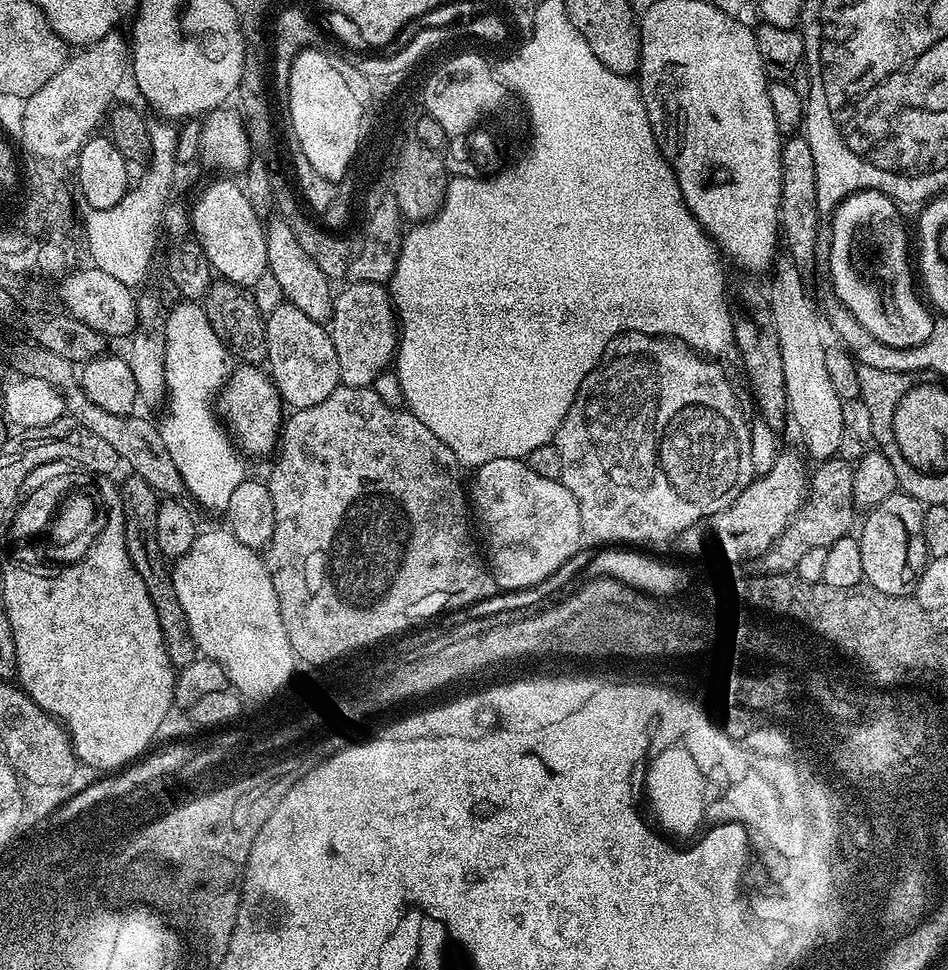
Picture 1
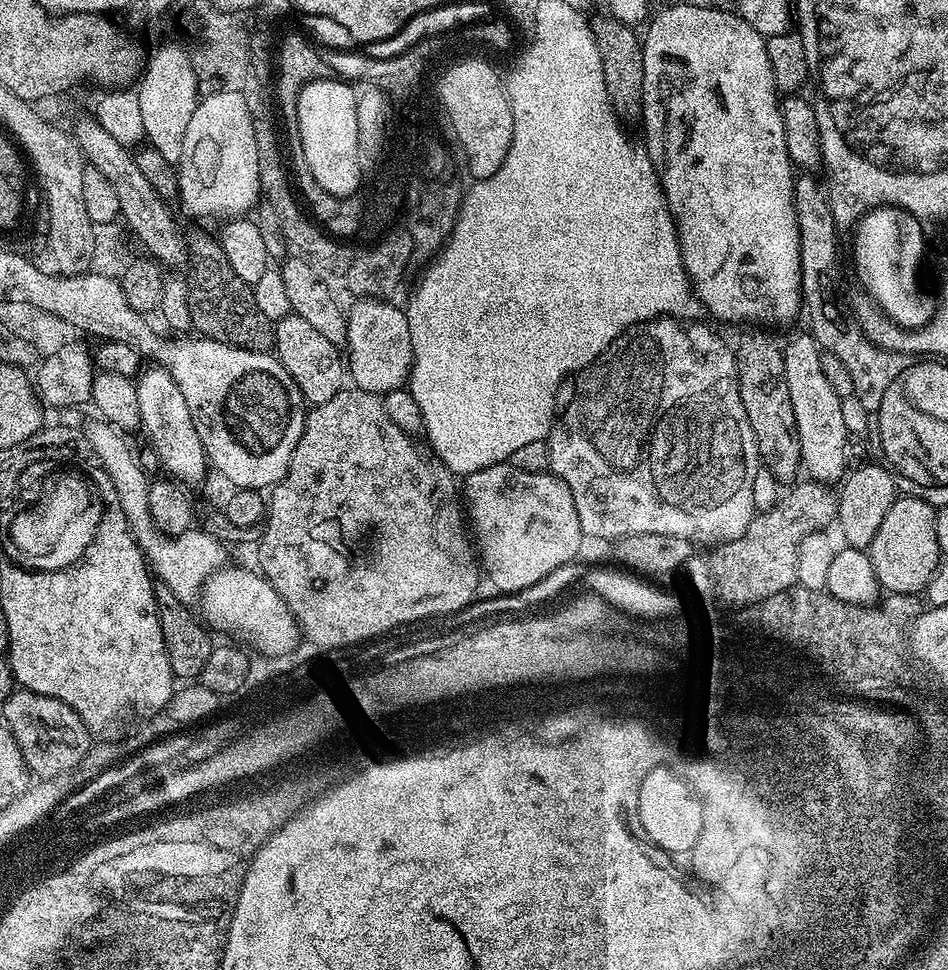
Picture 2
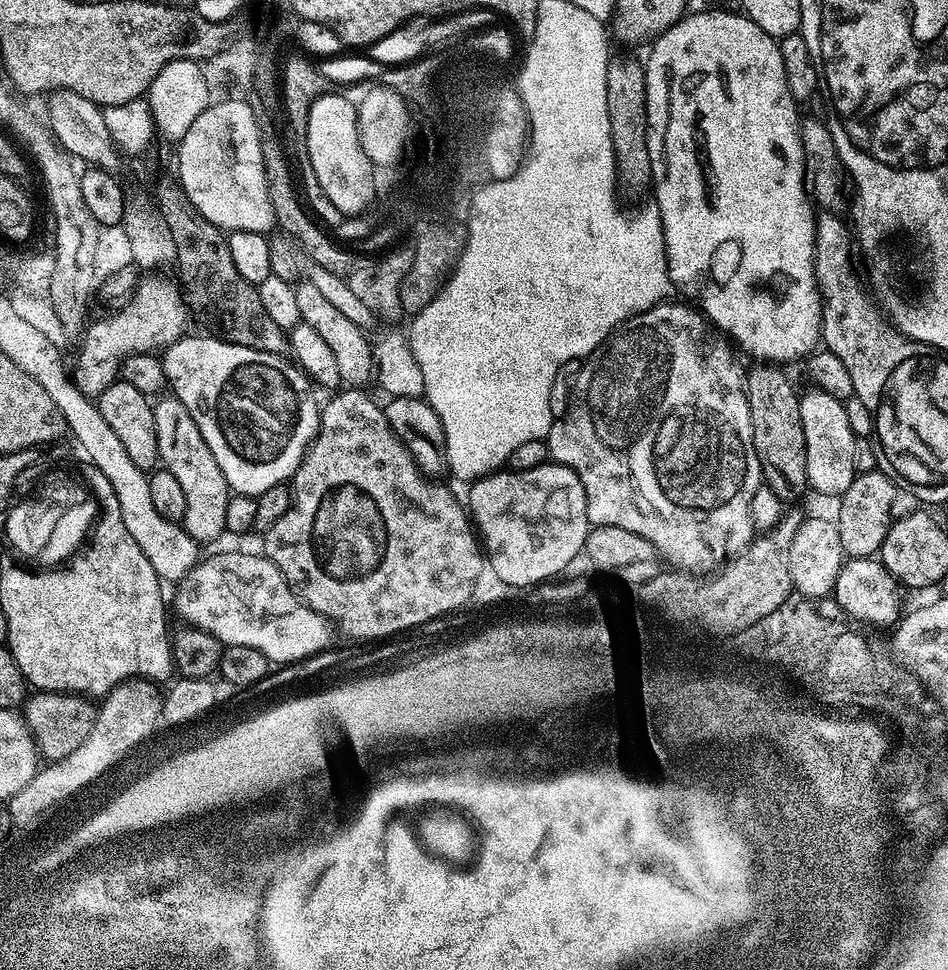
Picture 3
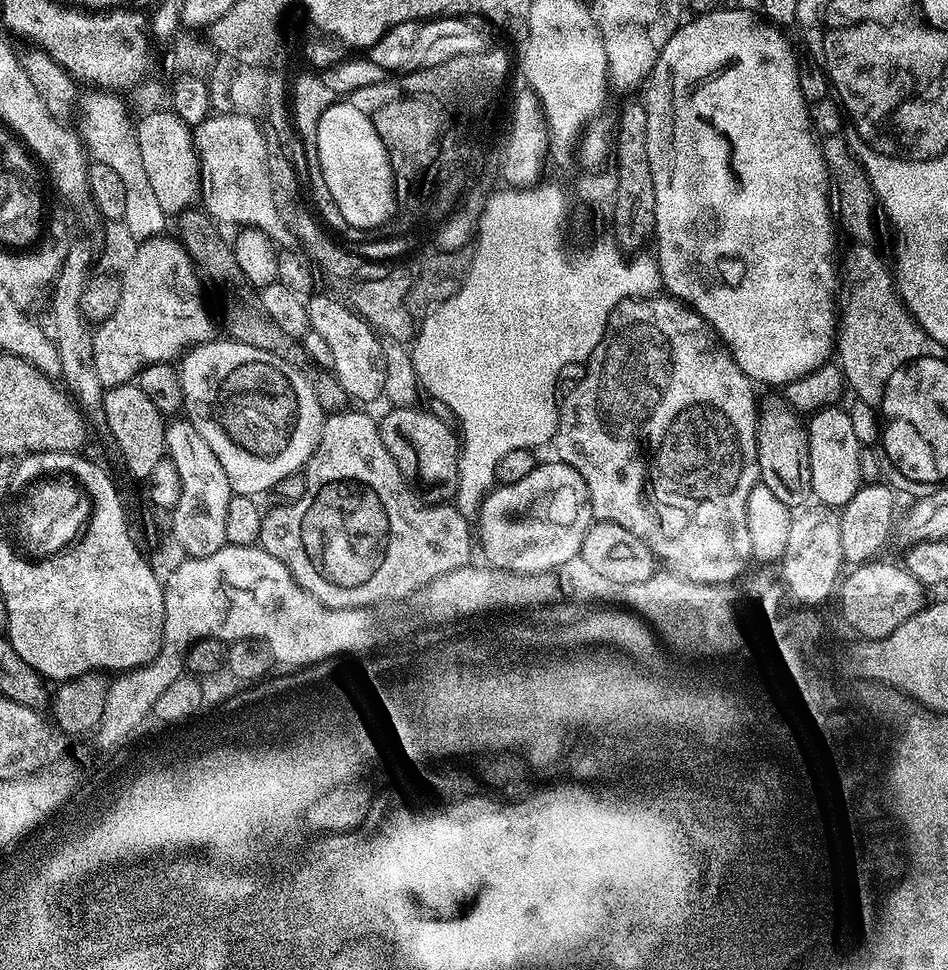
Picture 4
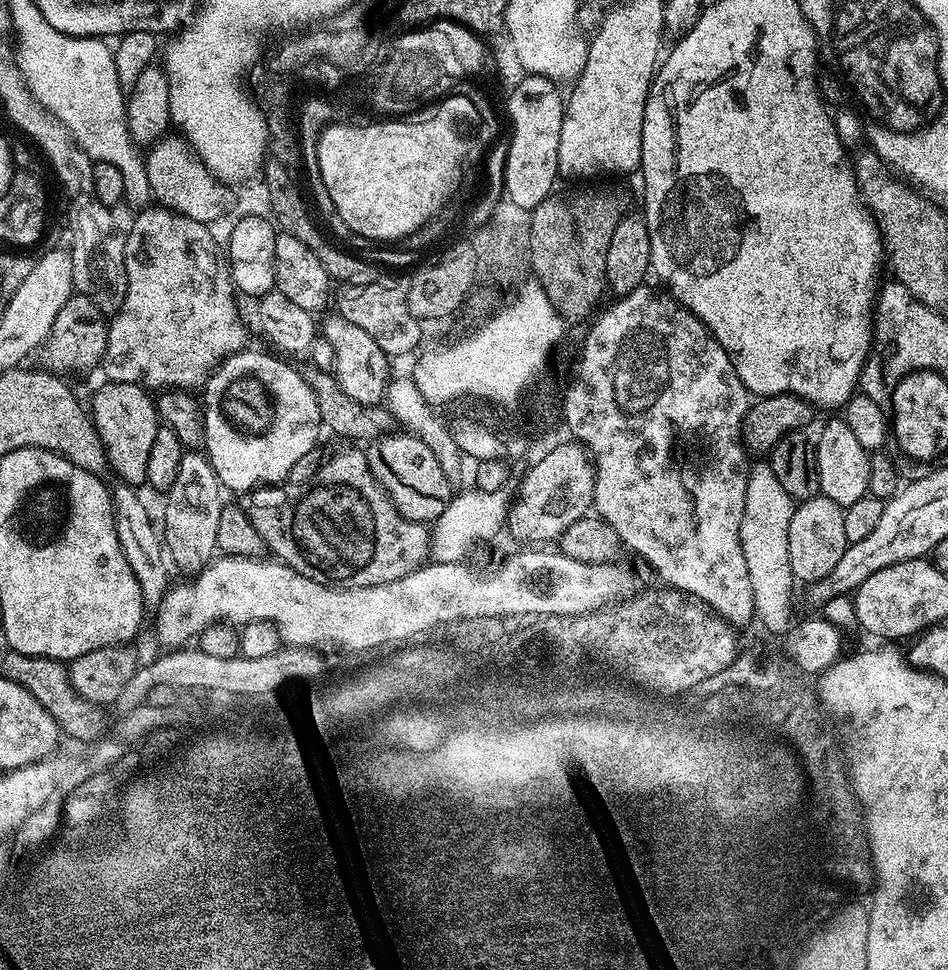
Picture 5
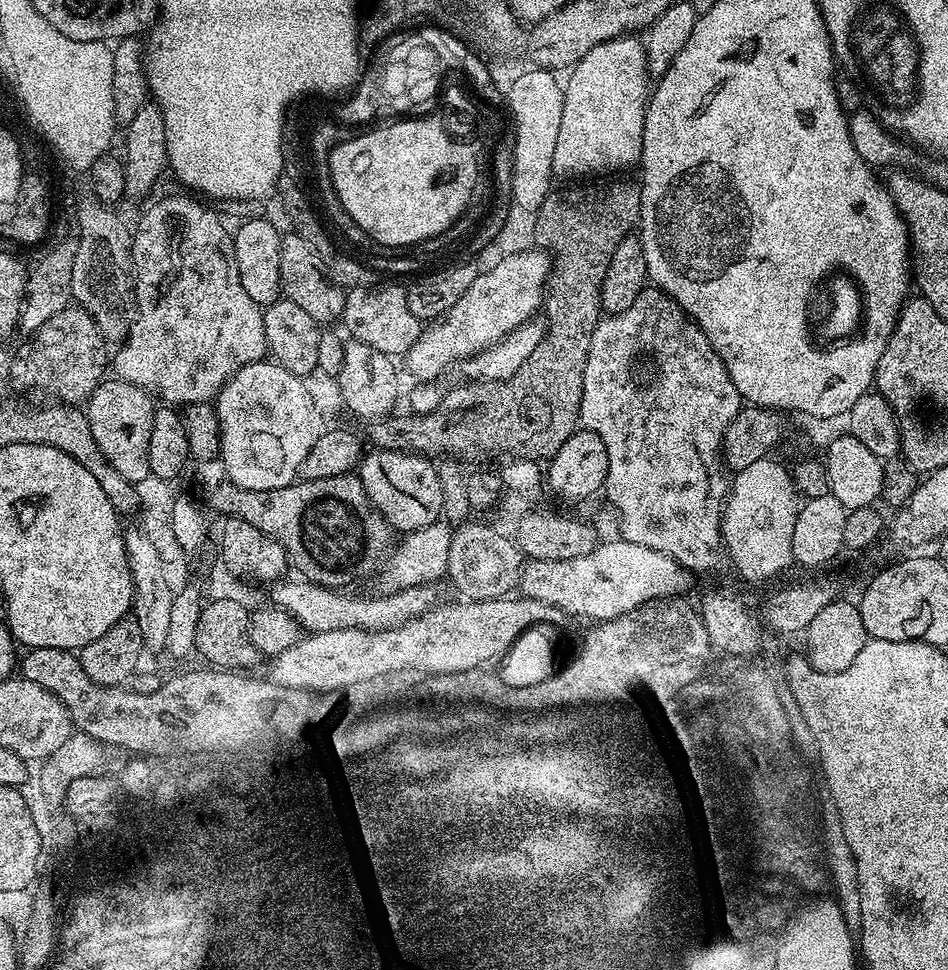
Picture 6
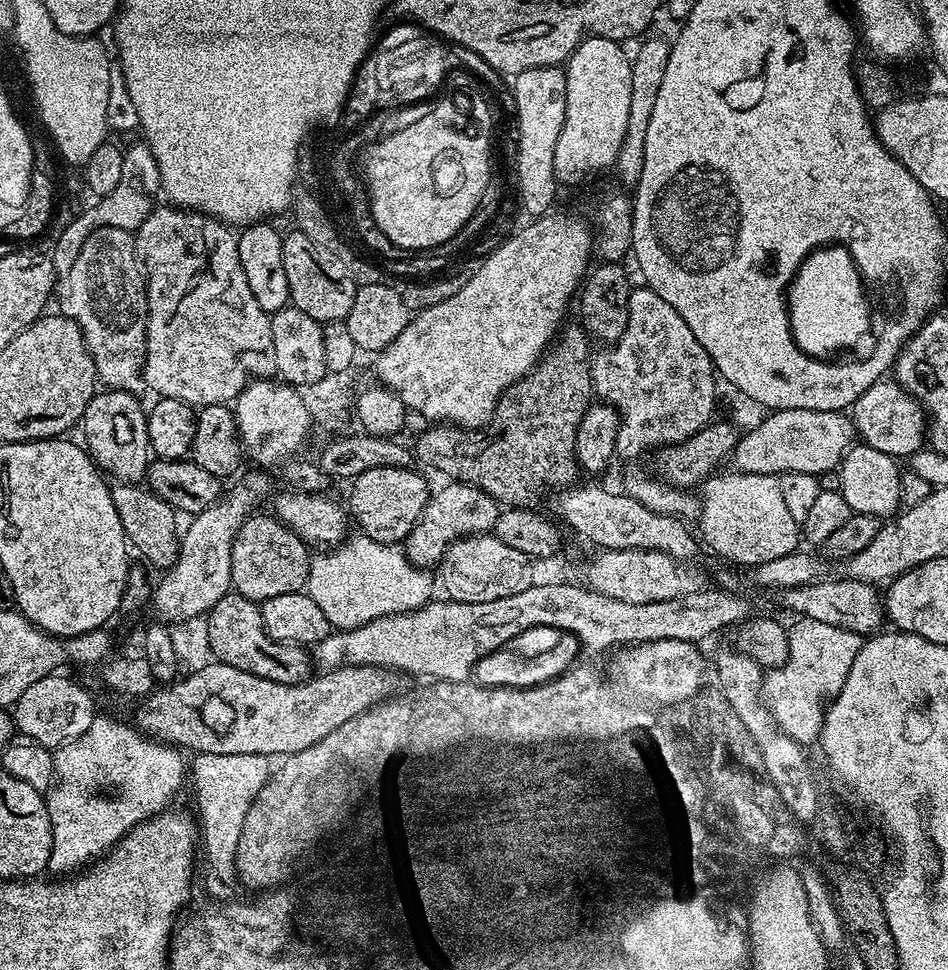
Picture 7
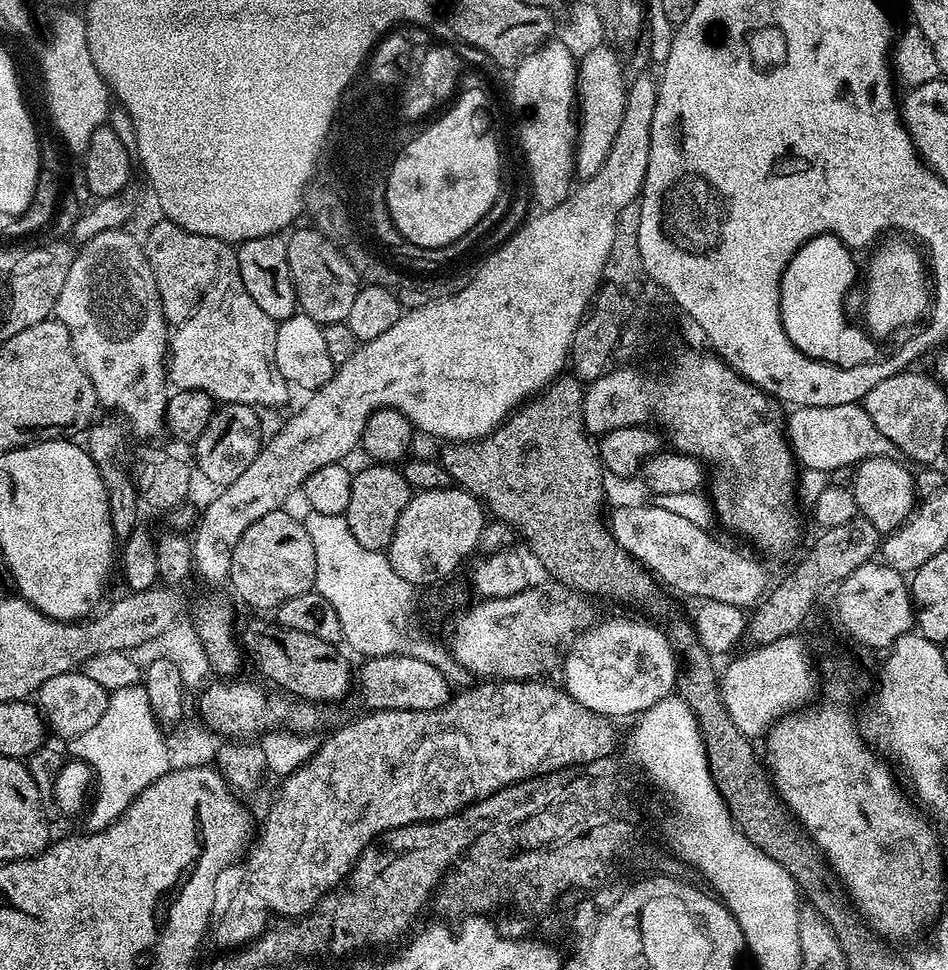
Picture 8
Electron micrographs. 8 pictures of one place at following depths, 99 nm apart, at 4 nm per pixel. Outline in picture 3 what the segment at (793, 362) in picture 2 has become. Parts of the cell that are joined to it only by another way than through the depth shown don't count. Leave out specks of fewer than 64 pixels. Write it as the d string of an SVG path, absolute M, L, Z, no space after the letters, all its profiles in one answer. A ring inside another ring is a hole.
M811 390L799 397L802 429L806 440L807 487L824 496L840 498L858 475L854 464L854 444L857 437L850 430L850 418L846 418L845 401L836 399L829 392Z

